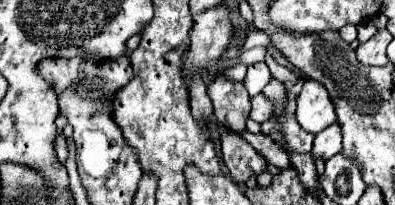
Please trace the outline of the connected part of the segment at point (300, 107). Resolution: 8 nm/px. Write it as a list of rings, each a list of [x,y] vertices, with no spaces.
[[[305,80],[303,90],[297,96],[295,118],[299,126],[309,134],[319,134],[323,128],[335,122],[335,106],[323,84]]]

